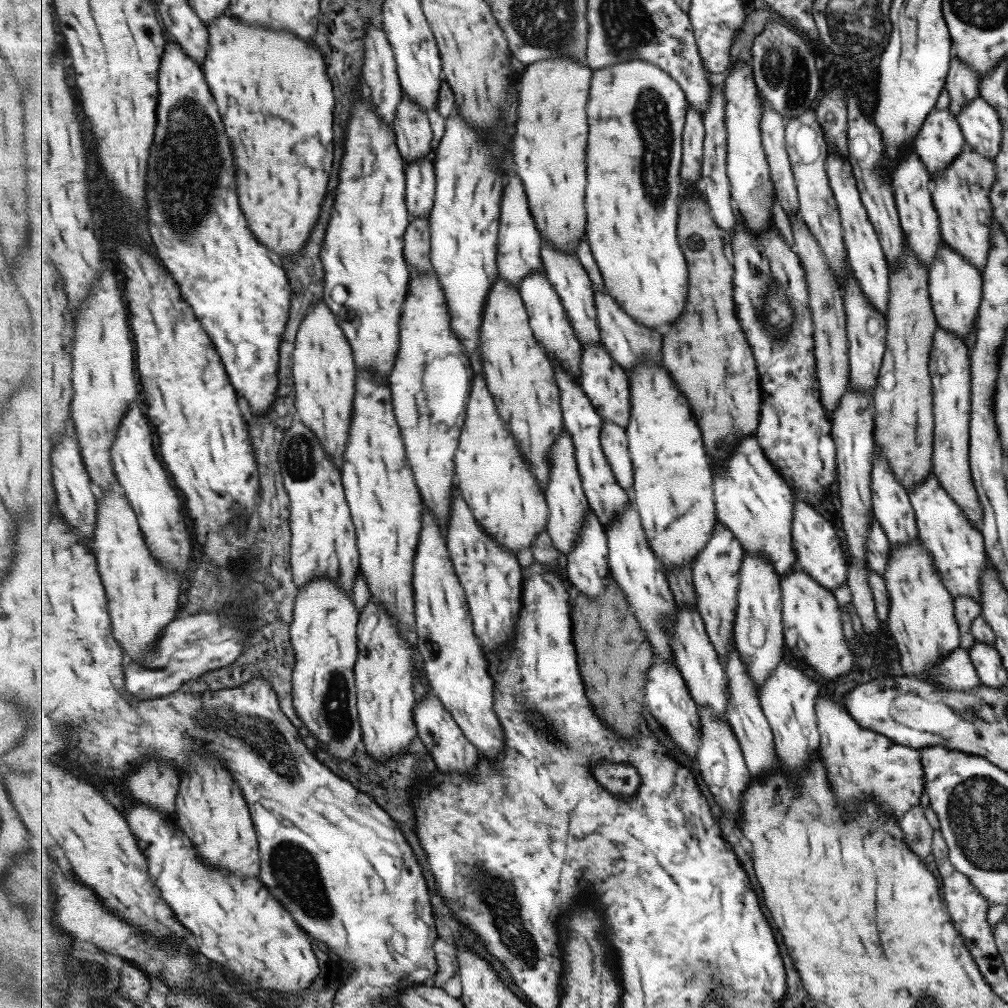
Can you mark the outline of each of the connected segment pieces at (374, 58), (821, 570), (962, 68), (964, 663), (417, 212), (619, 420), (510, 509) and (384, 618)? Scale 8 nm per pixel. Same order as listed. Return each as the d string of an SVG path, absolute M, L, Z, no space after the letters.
M369 23L365 31L365 64L363 65L363 78L371 93L371 101L377 105L379 117L383 117L389 125L394 125L397 107L403 99L401 81L399 78L397 61L391 43L389 42L386 30L383 26Z
M795 499L795 522L793 541L798 553L798 566L809 573L823 587L833 591L842 583L846 583L846 555L841 536L837 527L819 515L812 506Z
M950 46L951 60L949 61L948 73L945 79L944 88L949 93L949 113L957 118L959 109L978 96L977 73L965 65L957 55L955 47Z
M961 647L949 651L949 655L935 661L935 665L926 672L935 683L949 690L970 692L976 686L981 686L974 666L971 664L968 652Z
M434 153L415 159L406 167L407 205L411 220L429 218L436 200Z
M585 343L582 345L582 373L581 385L603 422L613 421L621 427L628 428L631 422L631 383L627 371L621 367L619 361L613 360L613 355L607 351L603 343Z
M484 373L475 377L475 383L471 387L471 400L467 404L467 420L463 434L459 440L459 450L455 455L457 487L461 489L465 501L473 509L475 518L481 523L481 527L491 533L501 547L509 551L519 552L523 548L532 548L535 537L547 529L550 512L546 499L546 491L539 485L539 479L532 472L531 463L523 455L513 431L505 423L505 419L499 415L497 401L487 387L487 379Z
M371 597L360 614L358 622L359 658L355 665L356 688L358 689L358 715L362 725L363 742L367 753L379 761L409 751L411 742L418 735L415 724L415 647L401 635L399 621L389 613L385 603Z

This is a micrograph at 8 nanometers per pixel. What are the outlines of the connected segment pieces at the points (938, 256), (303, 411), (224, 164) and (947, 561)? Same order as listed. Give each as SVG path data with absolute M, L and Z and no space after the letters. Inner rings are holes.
M941 241L928 266L927 290L931 311L935 315L935 323L939 328L947 330L954 336L963 339L976 320L976 313L981 298L981 274L975 266L954 252L947 243Z
M324 299L315 302L296 335L293 353L294 389L298 418L315 431L329 457L342 469L345 449L351 438L358 369L353 347L339 325L337 315Z
M170 35L169 39L159 75L158 128L147 172L149 234L161 262L179 282L183 300L191 304L219 348L231 383L239 396L246 398L251 414L261 417L271 409L279 392L282 335L291 316L292 288L285 268L273 262L269 248L253 236L239 206L233 150L206 73L181 43Z
M931 471L923 481L913 485L906 493L913 509L919 541L931 555L931 561L937 567L939 579L949 591L951 600L957 595L965 595L980 605L979 573L985 569L982 534L965 519L959 505L947 495L947 491L939 485L939 479Z

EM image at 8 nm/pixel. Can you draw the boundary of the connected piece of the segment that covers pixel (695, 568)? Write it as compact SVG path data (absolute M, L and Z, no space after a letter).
M717 521L707 548L699 553L699 557L691 566L697 590L698 609L705 621L711 643L719 651L721 662L729 659L729 645L731 641L735 641L735 621L739 608L739 585L741 584L738 574L743 566L743 557L745 557L743 543L726 524Z

